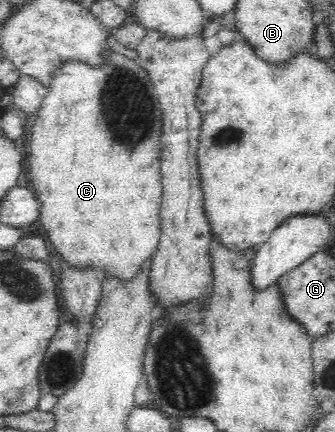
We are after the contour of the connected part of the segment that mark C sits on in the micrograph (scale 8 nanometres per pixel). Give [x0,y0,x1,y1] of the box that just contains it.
[27,50,163,280]

